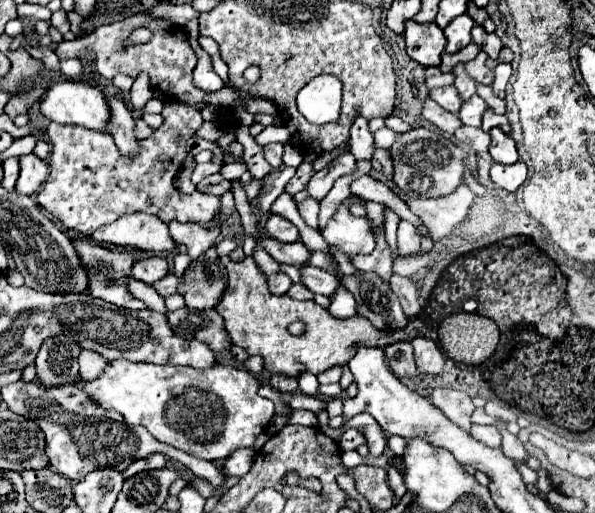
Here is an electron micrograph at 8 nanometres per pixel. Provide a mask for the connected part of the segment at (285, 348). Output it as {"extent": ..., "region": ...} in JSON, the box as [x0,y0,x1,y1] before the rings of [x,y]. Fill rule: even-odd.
{"extent":[216,256,436,378],"region":[[[224,256],[222,264],[228,270],[228,286],[226,286],[226,292],[224,292],[222,300],[220,300],[220,304],[216,306],[216,312],[224,318],[224,326],[226,326],[228,334],[230,334],[232,342],[236,346],[242,346],[248,354],[262,356],[264,370],[268,370],[270,374],[284,374],[288,378],[298,378],[302,372],[322,374],[322,372],[326,372],[326,370],[330,370],[334,366],[348,364],[348,360],[354,356],[358,344],[362,344],[362,346],[378,346],[380,348],[380,346],[388,346],[388,344],[398,342],[398,340],[412,340],[414,336],[426,336],[426,338],[434,338],[436,340],[436,326],[430,326],[422,314],[418,318],[412,318],[408,322],[408,326],[402,328],[402,330],[378,330],[362,316],[354,316],[350,320],[336,320],[322,306],[318,306],[312,300],[300,302],[300,300],[292,300],[288,294],[284,294],[284,296],[272,294],[268,290],[264,274],[258,270],[254,260],[248,258],[248,256],[242,262],[232,262],[228,256]],[[296,320],[304,322],[304,334],[300,334],[300,336],[292,336],[288,332],[288,324],[292,324]]]}

